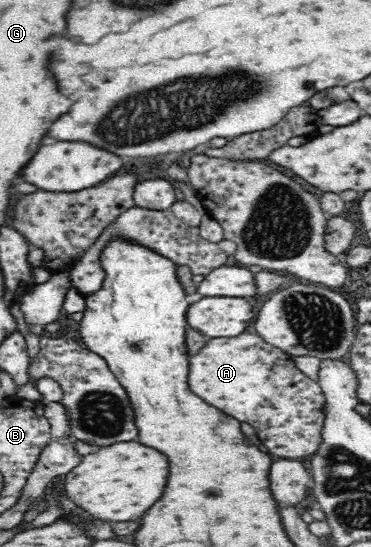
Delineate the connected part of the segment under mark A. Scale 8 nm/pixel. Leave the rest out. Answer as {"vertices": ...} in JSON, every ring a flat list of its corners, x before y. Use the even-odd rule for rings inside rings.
{"vertices":[[242,333,236,339,210,339,210,343,206,343,200,353,190,359,188,385,190,391,194,391,206,403,222,409,238,421,252,425,264,451,275,458,296,460,312,455,322,441,325,397,320,384,298,370,291,355,270,347,258,335]]}

